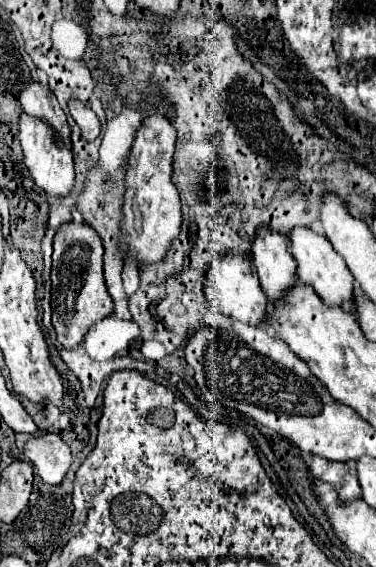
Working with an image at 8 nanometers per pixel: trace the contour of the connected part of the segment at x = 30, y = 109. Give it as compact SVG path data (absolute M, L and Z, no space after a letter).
M27 83L27 87L21 91L19 95L21 107L25 113L37 115L43 121L51 123L51 127L55 129L55 133L59 137L63 137L63 141L71 139L71 129L65 121L65 111L59 107L57 97L53 95L53 91L41 83Z

